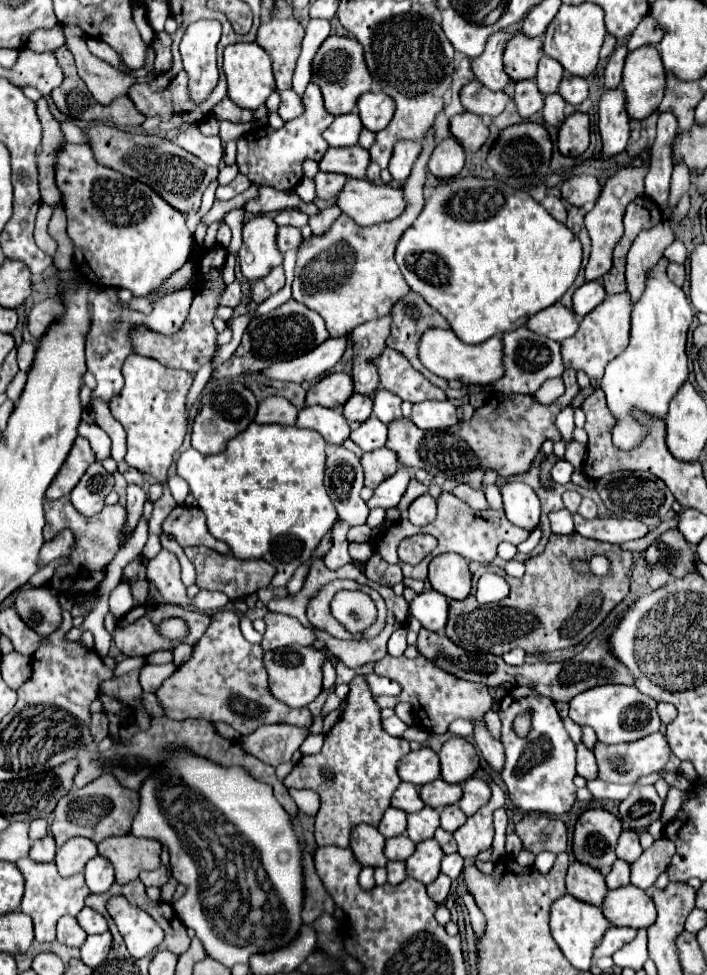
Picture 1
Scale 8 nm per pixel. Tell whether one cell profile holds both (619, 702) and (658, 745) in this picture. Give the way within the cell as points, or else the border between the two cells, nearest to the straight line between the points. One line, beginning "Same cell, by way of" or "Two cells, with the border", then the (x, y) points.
Two cells, with the border (599, 741), (602, 744), (618, 745), (635, 742), (640, 740), (640, 738), (644, 738), (644, 736), (648, 736), (648, 734), (660, 731)

